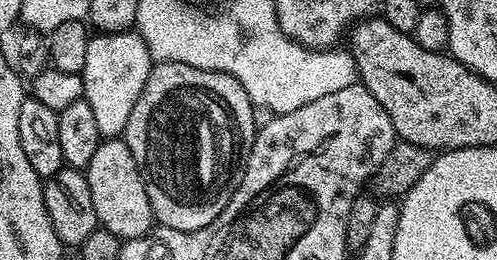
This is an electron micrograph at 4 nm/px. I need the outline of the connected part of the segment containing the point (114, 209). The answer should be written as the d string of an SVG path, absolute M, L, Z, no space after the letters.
M120 138L101 139L98 150L94 150L94 158L90 158L86 175L99 227L110 230L121 241L136 240L152 231L154 217L148 186L141 165L127 142Z

